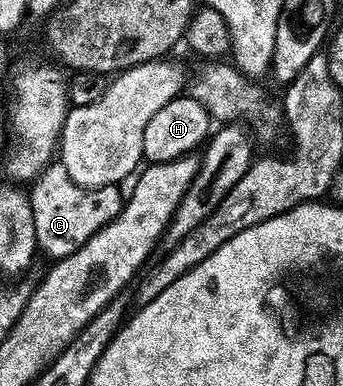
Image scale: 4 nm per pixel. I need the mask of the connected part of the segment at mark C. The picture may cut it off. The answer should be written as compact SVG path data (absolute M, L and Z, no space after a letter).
M53 163L48 167L33 189L30 188L29 194L39 248L53 257L52 260L58 261L80 251L97 232L119 219L126 207L126 198L120 186L81 187L69 178L68 170L62 163Z

